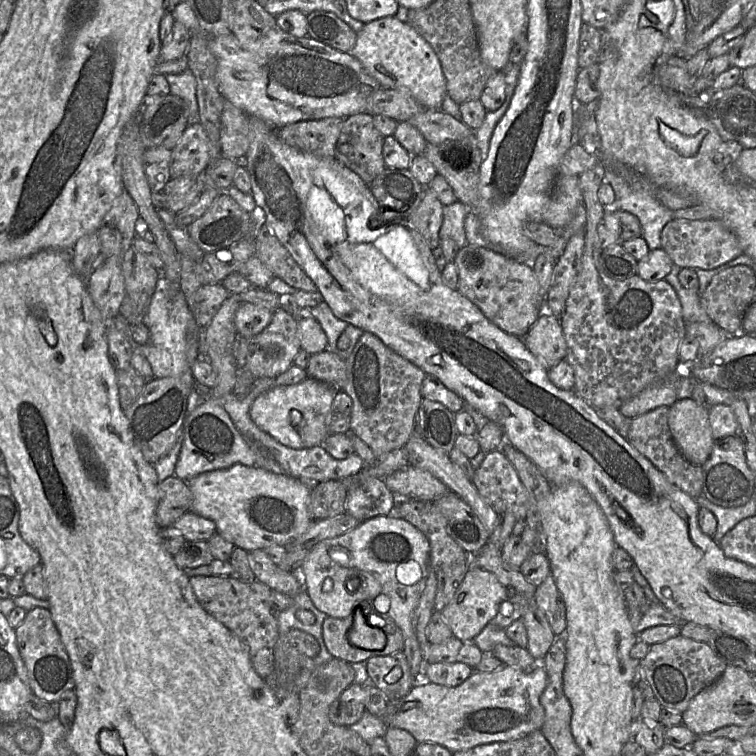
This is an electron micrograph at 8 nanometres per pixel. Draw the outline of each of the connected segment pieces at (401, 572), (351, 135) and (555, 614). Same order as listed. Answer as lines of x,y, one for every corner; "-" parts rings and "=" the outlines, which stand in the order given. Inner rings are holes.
393,513
361,521
357,527
342,535
318,542
309,549
298,574
315,607
327,616
345,618
354,612
360,612
365,616
374,613
393,620
402,630
403,652
411,673
418,682
424,669
424,658
413,631
412,619
429,574
429,557
430,543
427,537
411,523
=
359,113
344,118
335,147
335,159
369,185
386,168
382,148
385,136
374,126
373,116
=
551,574
537,586
534,599
539,610
547,618
553,633
564,635
566,629
565,604

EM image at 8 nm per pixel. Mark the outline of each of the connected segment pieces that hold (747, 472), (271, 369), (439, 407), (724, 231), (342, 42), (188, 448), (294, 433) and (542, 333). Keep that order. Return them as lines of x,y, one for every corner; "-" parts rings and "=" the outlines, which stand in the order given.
728,436
715,442
707,461
701,466
703,485
701,496
721,507
744,505
755,491
755,477
749,468
742,440
737,436
=
278,309
273,313
269,325
258,335
245,338
238,336
234,342
233,355
237,362
237,367
245,367
256,379
272,378
285,372
294,364
294,360
301,350
297,335
298,319
285,311
=
422,398
416,414
414,432
432,447
449,454
455,447
459,434
455,413
437,401
=
673,219
661,231
661,249
681,268
712,270
743,254
737,236
719,220
=
315,10
307,14
307,35
341,52
351,53
357,33
332,12
=
206,398
188,411
183,424
183,442
175,466
174,475
177,478
188,481
201,473
225,469
237,463
255,466
254,452
233,424
220,398
=
307,378
298,384
275,386
260,394
250,407
254,424
281,444
294,448
311,448
322,445
330,435
327,429
328,416
336,390
327,383
=
548,311
540,315
523,342
548,370
566,359
567,343
560,319

